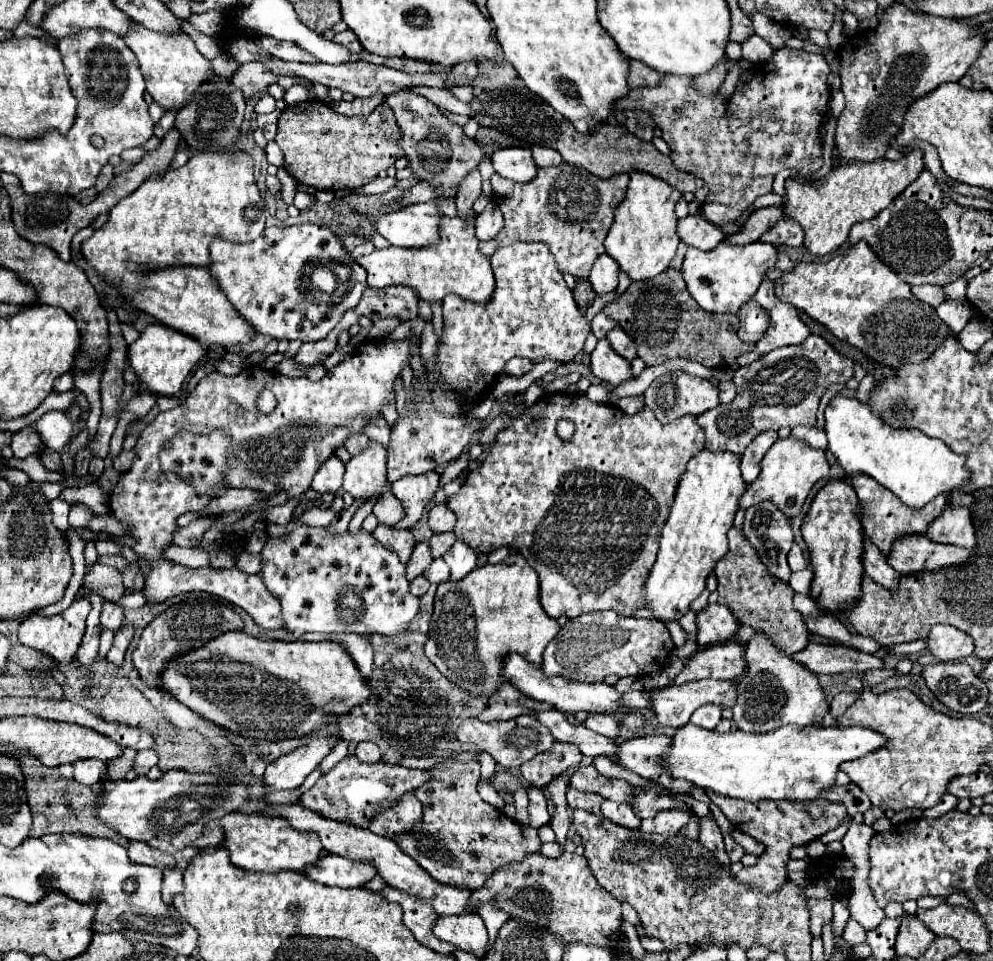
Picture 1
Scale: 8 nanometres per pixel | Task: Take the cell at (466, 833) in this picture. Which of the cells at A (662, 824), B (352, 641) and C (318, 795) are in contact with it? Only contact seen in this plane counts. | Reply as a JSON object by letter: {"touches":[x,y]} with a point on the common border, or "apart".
{"A":"apart","B":"apart","C":{"touches":[424,781]}}

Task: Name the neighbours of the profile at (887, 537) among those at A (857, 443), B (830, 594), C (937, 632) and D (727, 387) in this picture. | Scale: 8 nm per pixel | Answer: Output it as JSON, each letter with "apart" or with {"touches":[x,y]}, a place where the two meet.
{"A":{"touches":[893,492]},"B":{"touches":[858,504]},"C":"apart","D":"apart"}

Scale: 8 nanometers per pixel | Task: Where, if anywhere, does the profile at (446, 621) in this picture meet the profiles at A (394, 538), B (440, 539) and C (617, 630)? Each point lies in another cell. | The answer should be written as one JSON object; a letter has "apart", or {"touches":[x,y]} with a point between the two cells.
{"A":"apart","B":"apart","C":{"touches":[548,645]}}

